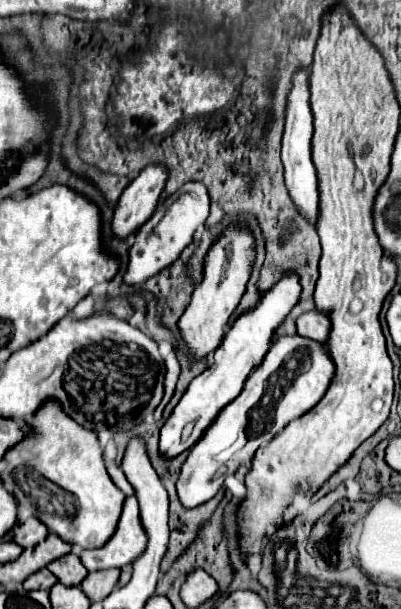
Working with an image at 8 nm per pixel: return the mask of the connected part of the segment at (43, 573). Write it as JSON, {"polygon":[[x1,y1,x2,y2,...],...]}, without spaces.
{"polygon":[[43,567,43,569,35,571,33,575,29,575,29,579,23,581,23,589,25,591,33,591,33,589,45,589,45,591,49,591,53,583,57,583,55,575,49,569]]}

